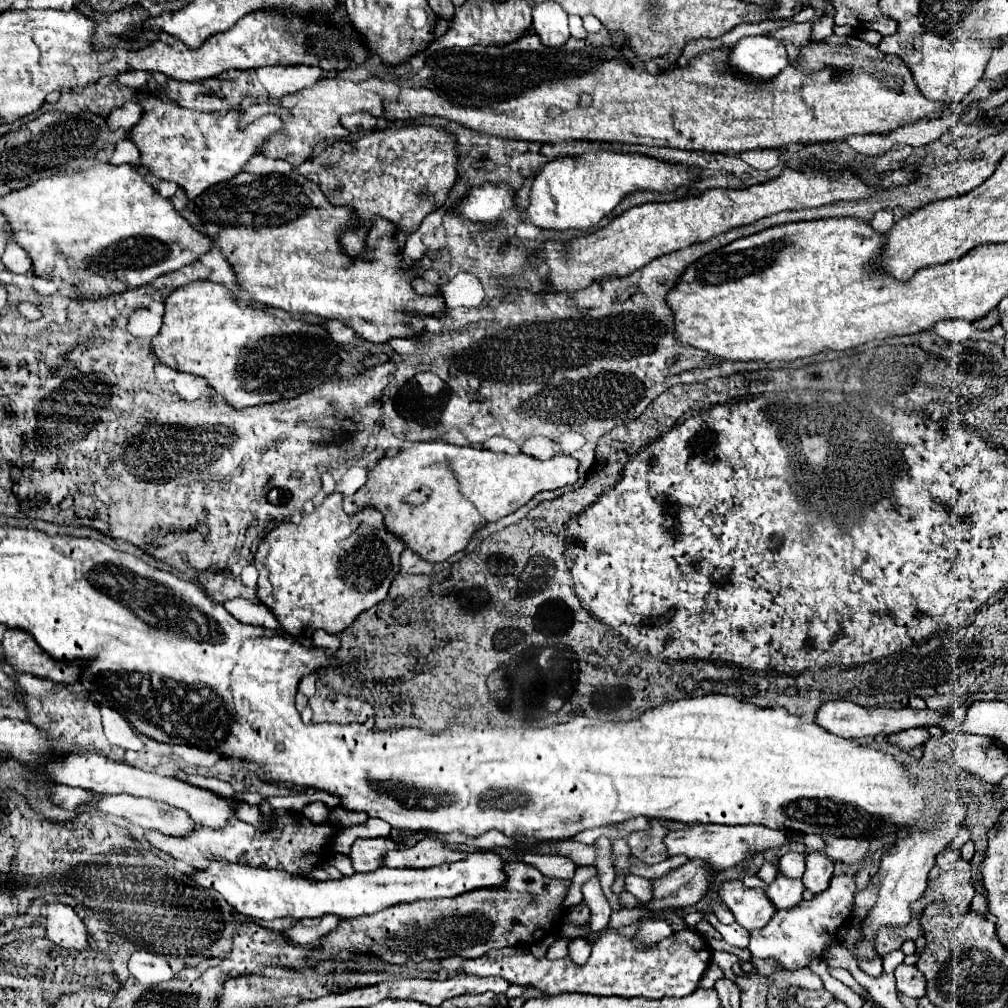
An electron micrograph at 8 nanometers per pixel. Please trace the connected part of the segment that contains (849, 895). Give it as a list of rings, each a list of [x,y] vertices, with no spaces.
[[[838,875],[838,877],[832,877],[830,887],[824,893],[820,893],[818,897],[812,897],[810,901],[800,901],[800,905],[796,905],[796,909],[778,911],[764,929],[750,933],[750,945],[754,945],[754,957],[774,959],[776,963],[780,963],[786,969],[802,969],[802,967],[808,967],[812,959],[822,959],[824,949],[838,943],[836,933],[850,919],[850,913],[854,909],[854,893],[856,893],[854,875]]]

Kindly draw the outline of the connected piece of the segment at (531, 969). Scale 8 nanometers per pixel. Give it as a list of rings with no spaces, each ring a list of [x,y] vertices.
[[[600,931],[592,943],[592,955],[586,965],[578,967],[568,957],[550,961],[534,959],[534,955],[522,947],[492,949],[478,959],[468,959],[458,969],[460,973],[476,973],[478,977],[502,977],[516,985],[532,985],[546,995],[558,993],[588,993],[588,995],[618,995],[618,997],[684,997],[698,989],[698,981],[710,965],[710,947],[696,931],[680,931],[664,941],[656,943],[652,949],[638,951],[634,943],[614,931]]]

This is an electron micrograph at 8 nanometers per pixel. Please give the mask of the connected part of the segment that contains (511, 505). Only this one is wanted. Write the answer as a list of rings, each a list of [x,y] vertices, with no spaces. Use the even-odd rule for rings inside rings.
[[[430,441],[430,443],[410,445],[402,451],[398,451],[394,457],[382,457],[378,461],[378,465],[374,467],[374,471],[368,473],[366,485],[360,487],[354,495],[344,497],[344,511],[348,515],[354,515],[354,513],[362,511],[364,507],[376,507],[378,511],[384,513],[386,529],[394,537],[400,537],[400,541],[404,541],[406,549],[412,549],[416,555],[420,555],[420,559],[424,559],[428,563],[442,563],[450,555],[462,551],[478,529],[514,513],[516,509],[526,505],[536,493],[574,485],[576,481],[578,481],[578,461],[574,457],[556,455],[552,459],[538,461],[524,453],[506,455],[506,453],[492,453],[488,449],[478,451],[472,447],[458,447],[458,445],[452,445],[446,441]],[[420,487],[430,489],[428,501],[418,507],[404,503],[406,495]]]

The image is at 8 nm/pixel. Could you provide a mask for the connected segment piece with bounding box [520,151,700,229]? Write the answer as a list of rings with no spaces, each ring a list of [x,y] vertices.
[[[596,151],[582,157],[564,157],[546,163],[532,179],[530,205],[520,211],[520,217],[542,229],[590,229],[600,223],[624,197],[638,189],[672,191],[690,183],[700,169],[664,163],[646,155]]]

